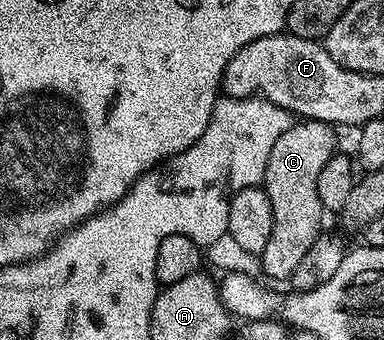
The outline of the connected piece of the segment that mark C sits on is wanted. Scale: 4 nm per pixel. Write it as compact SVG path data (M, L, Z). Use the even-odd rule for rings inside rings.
M302 119L290 123L287 131L271 146L269 161L263 177L268 191L272 193L273 225L267 246L259 253L261 268L273 280L288 281L303 254L311 250L311 242L322 231L323 209L319 202L317 183L321 171L335 155L337 144L334 125L324 120ZM301 123L301 124L297 124ZM269 183L269 184L268 184Z

